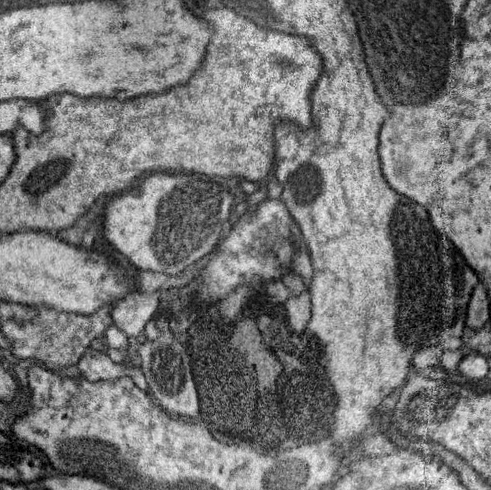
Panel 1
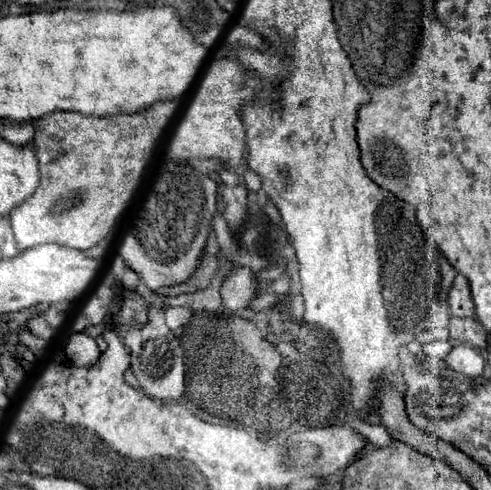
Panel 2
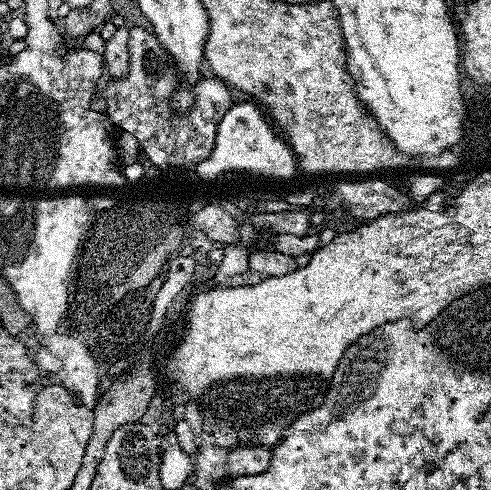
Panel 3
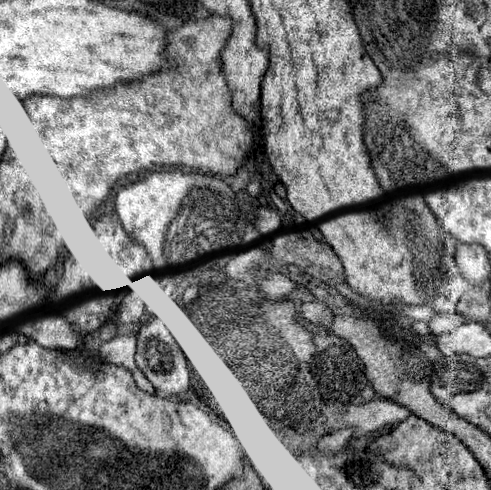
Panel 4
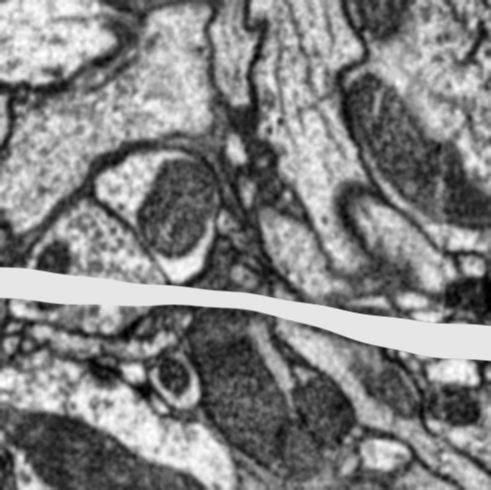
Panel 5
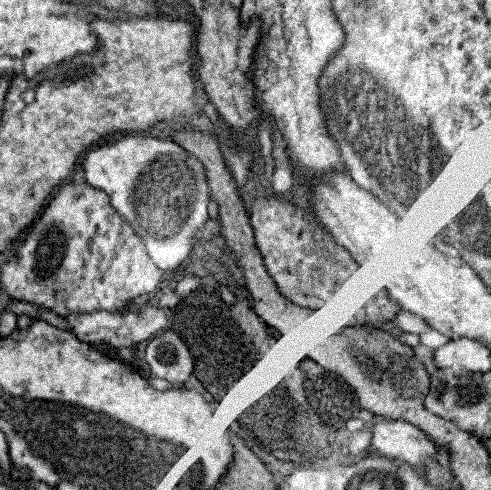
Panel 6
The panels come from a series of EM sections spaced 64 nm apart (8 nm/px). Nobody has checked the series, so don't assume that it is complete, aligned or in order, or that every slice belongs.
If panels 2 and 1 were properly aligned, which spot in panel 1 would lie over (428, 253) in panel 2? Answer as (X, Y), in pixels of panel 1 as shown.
(443, 256)

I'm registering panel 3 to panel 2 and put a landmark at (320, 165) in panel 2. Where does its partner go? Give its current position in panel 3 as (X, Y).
(345, 306)

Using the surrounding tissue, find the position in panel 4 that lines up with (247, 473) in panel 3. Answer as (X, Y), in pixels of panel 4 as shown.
(486, 276)

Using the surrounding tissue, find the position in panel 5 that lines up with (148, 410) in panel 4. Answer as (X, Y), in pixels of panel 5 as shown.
(156, 430)

